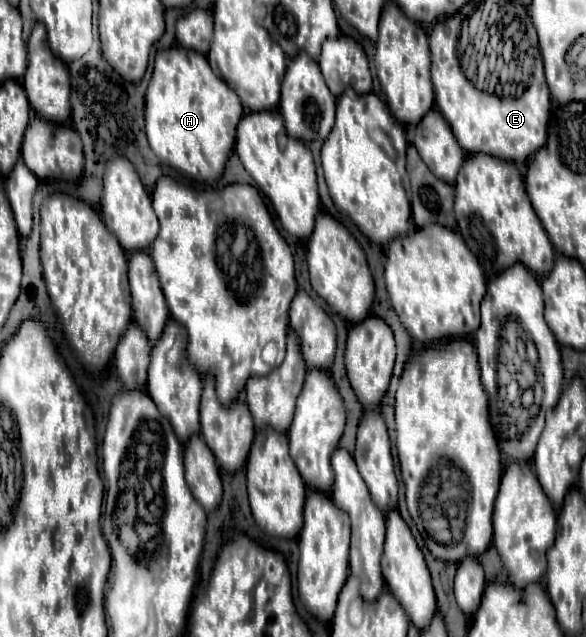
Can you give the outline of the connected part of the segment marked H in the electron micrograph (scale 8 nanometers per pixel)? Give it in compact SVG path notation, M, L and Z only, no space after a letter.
M184 47L164 49L156 55L154 73L146 91L146 137L150 149L162 163L184 175L190 175L200 183L214 183L222 177L228 155L234 149L236 125L240 117L240 99L236 93L232 93L232 89L228 89L228 85L224 85L224 81L220 81L220 77L208 65L206 57L200 57L200 53L192 53L192 49Z

